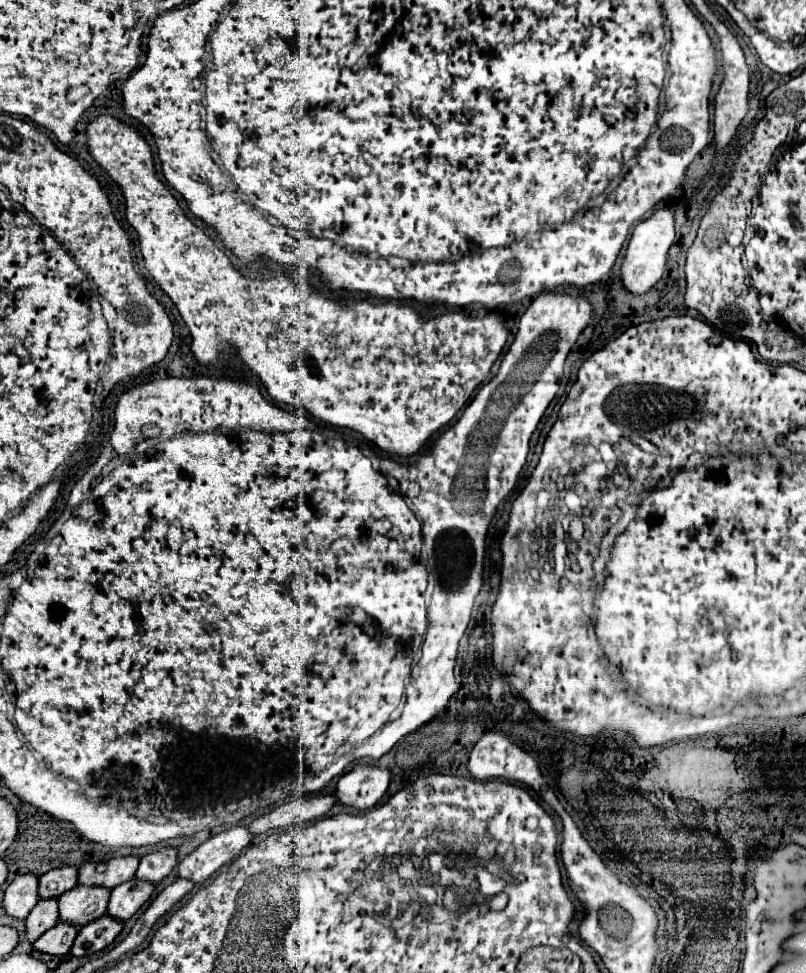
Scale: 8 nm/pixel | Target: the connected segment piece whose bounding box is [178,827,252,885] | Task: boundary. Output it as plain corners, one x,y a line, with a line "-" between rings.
232,827
210,837
196,851
186,855
178,865
178,877
202,885
222,865
230,863
252,843
252,835
246,827

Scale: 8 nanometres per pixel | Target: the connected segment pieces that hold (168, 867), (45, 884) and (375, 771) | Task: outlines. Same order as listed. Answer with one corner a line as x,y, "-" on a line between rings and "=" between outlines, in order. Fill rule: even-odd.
164,847
164,849
154,851
150,855
144,855
140,859
140,867
136,871
136,879
144,881
144,883
158,885
174,869
176,863
178,863
176,849
=
60,867
60,869
52,869
46,875
42,875
38,879
38,899
56,899
62,893
74,889
78,885
76,881
76,867
=
358,765
338,779
334,797
340,805
366,811
372,809
382,799
382,795
388,789
388,783
390,783
388,769

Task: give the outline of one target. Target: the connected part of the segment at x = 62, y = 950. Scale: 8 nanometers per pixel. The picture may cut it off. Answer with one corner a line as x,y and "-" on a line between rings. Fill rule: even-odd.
58,923
56,927
48,929
44,933
44,937
40,937
36,943
34,943
34,949
40,951
40,953
46,953
46,955
66,955
74,943
74,937
76,937
78,929
72,927
72,925
64,925
64,923

